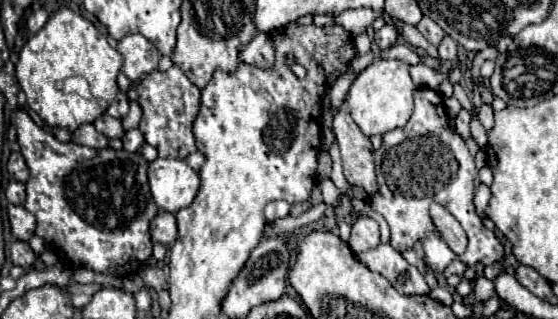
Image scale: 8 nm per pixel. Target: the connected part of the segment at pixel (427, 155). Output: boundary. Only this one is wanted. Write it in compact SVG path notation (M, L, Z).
M419 88L415 92L415 112L407 122L407 132L397 128L385 134L385 148L375 150L375 172L379 192L369 196L369 204L387 220L391 228L391 242L397 252L405 252L413 246L413 242L421 240L425 260L433 272L443 272L457 258L457 254L441 240L435 224L431 222L429 204L437 202L445 206L467 232L469 248L463 254L463 262L467 266L475 266L477 262L491 266L503 260L501 242L481 224L481 218L475 212L473 194L481 182L473 156L463 138L449 128L447 110L439 92L429 88Z

